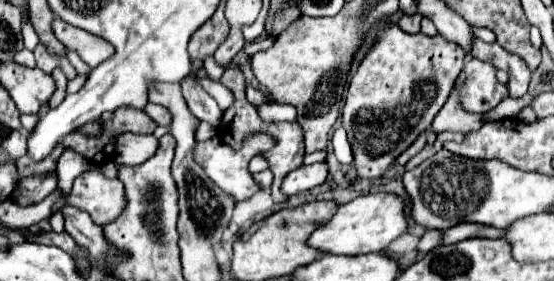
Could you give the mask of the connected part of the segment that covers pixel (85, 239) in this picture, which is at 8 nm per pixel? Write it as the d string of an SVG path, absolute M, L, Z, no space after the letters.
M63 206L65 232L75 240L77 246L87 250L87 258L107 258L111 254L111 246L107 246L107 238L103 238L103 228L91 222L91 216L83 210L75 210L73 206Z

